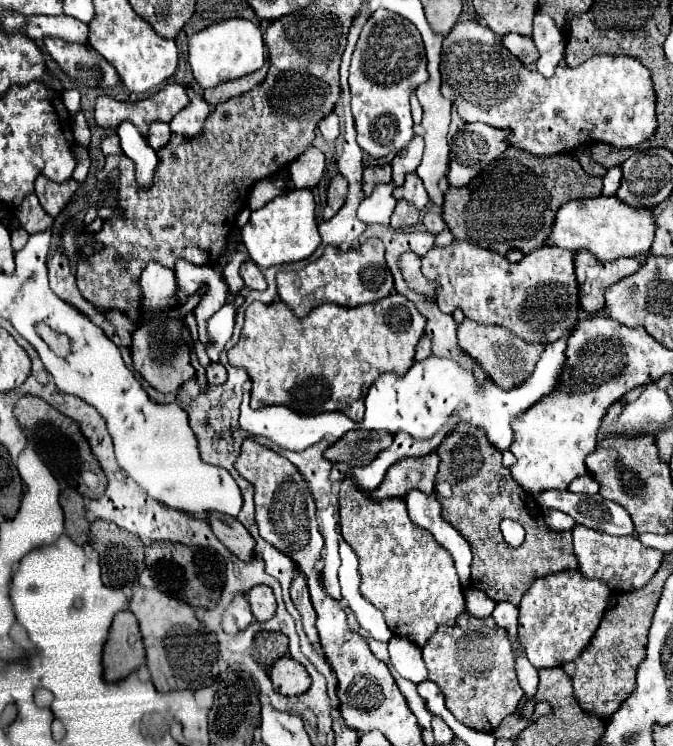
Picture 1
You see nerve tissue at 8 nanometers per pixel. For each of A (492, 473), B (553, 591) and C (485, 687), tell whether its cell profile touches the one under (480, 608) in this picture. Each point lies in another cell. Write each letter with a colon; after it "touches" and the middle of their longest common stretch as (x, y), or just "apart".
A: touches (486, 594)
B: apart
C: touches (476, 616)

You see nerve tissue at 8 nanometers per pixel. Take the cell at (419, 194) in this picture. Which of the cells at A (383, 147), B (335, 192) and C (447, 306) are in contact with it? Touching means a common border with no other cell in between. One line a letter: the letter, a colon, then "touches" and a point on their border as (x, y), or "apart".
A: apart
B: apart
C: apart

